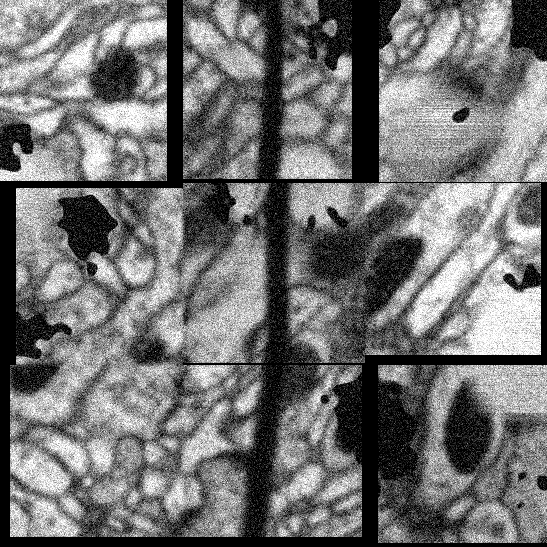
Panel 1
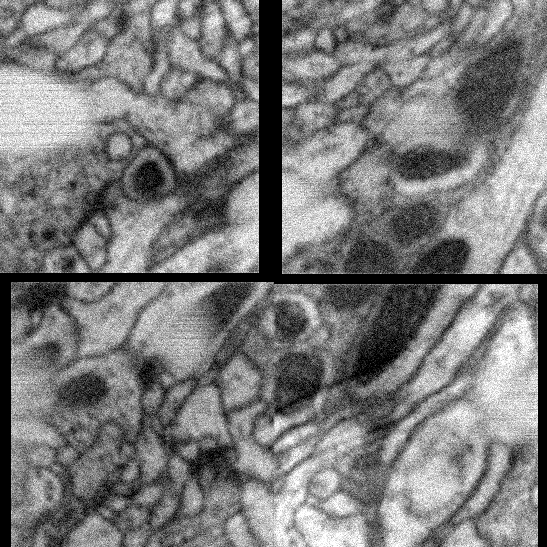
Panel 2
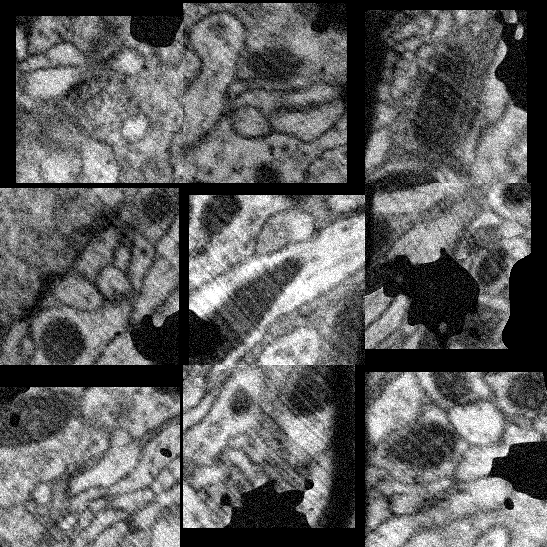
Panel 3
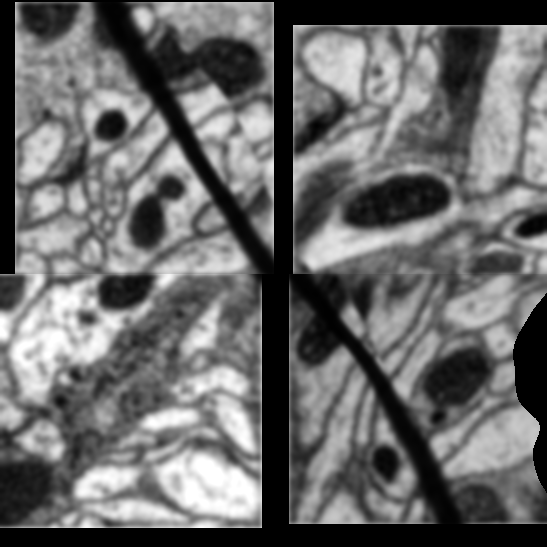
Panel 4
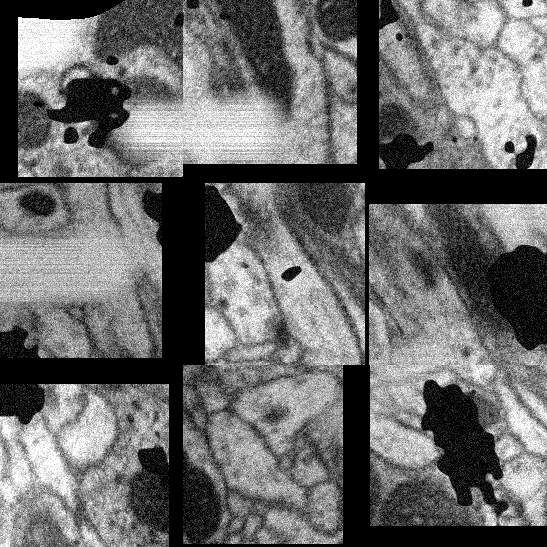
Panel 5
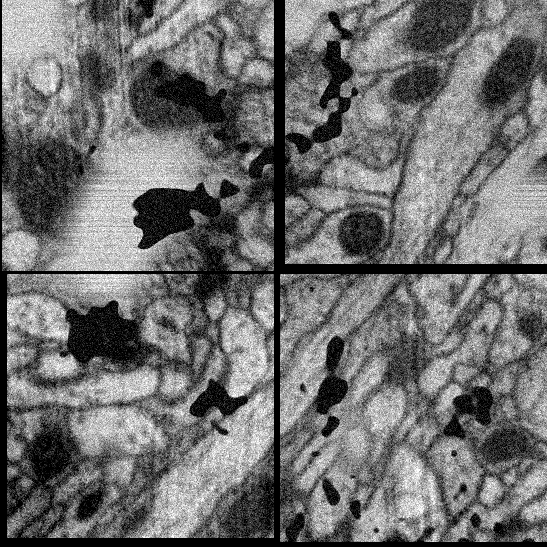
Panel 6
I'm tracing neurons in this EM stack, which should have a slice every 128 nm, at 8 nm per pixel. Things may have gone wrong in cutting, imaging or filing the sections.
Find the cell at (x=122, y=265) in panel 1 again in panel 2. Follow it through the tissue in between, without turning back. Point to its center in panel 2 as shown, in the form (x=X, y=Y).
(x=92, y=248)

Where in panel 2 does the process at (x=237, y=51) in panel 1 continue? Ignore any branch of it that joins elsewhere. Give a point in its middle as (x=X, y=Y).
(x=349, y=76)

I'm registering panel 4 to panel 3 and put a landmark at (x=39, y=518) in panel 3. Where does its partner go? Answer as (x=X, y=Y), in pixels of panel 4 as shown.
(x=51, y=437)

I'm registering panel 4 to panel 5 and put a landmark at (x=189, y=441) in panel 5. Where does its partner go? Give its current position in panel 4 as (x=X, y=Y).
(x=166, y=176)

